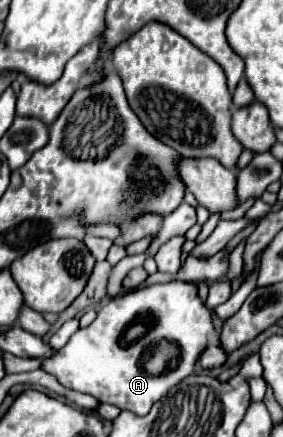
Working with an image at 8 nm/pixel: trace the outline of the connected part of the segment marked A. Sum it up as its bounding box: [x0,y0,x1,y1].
[41,278,213,416]

